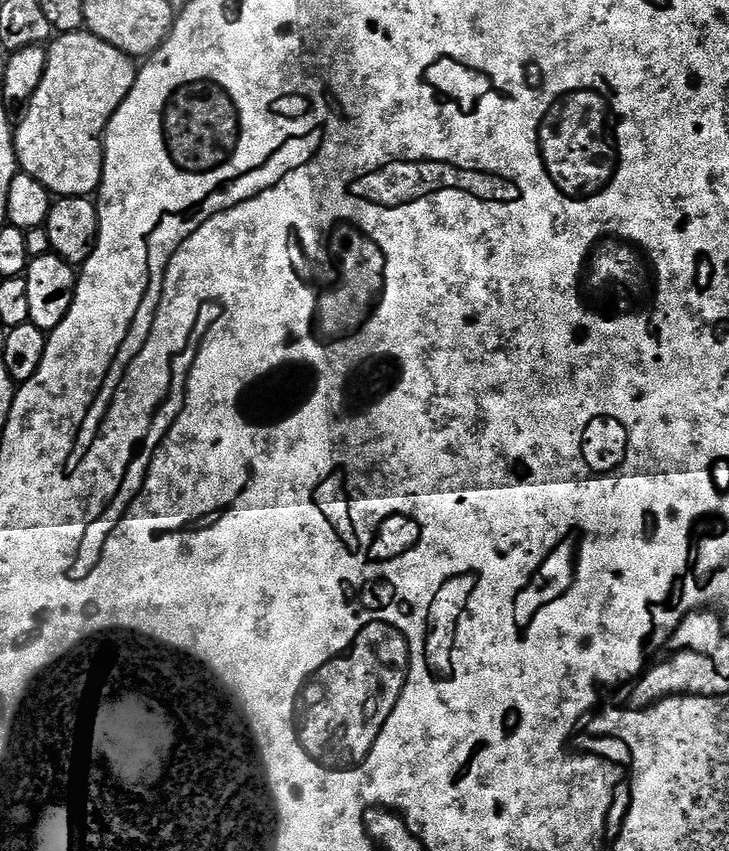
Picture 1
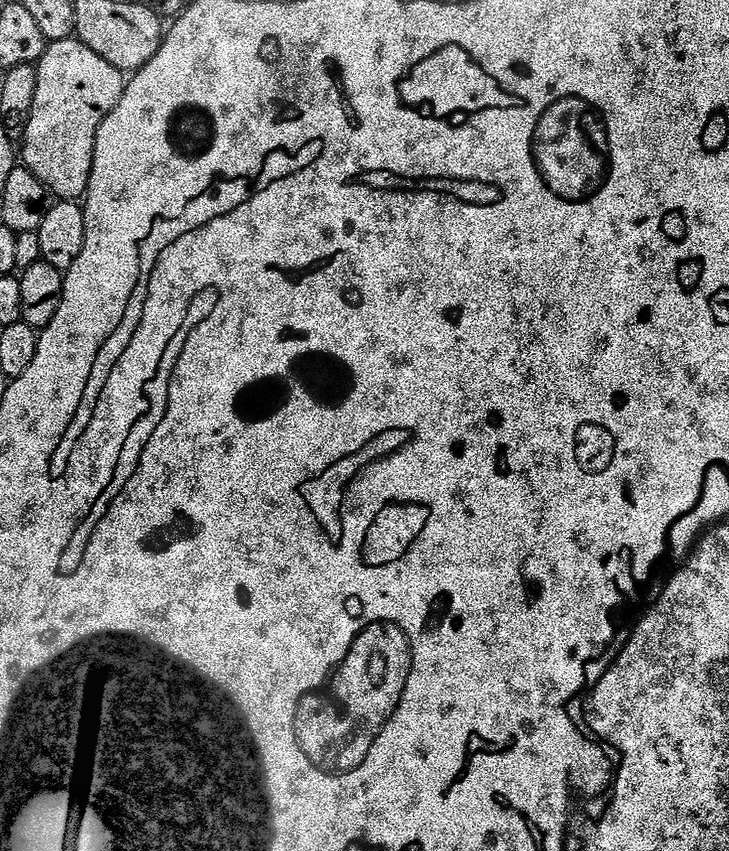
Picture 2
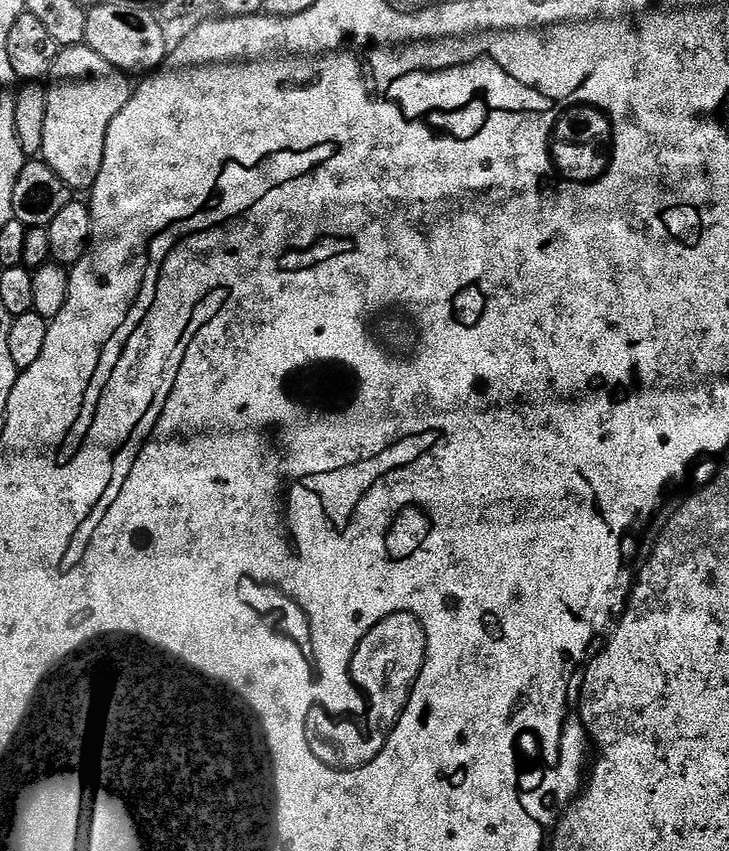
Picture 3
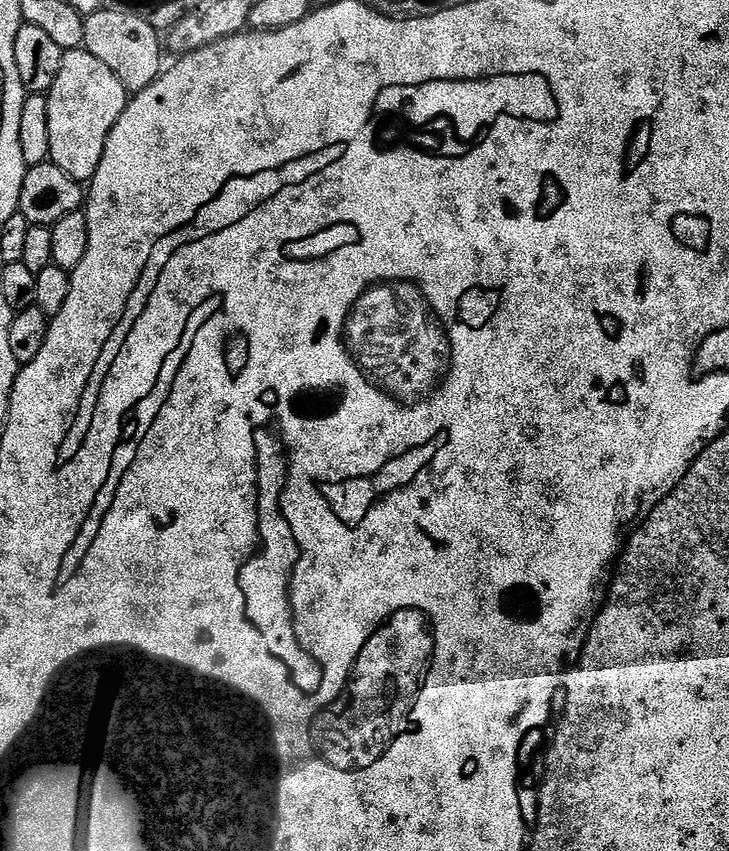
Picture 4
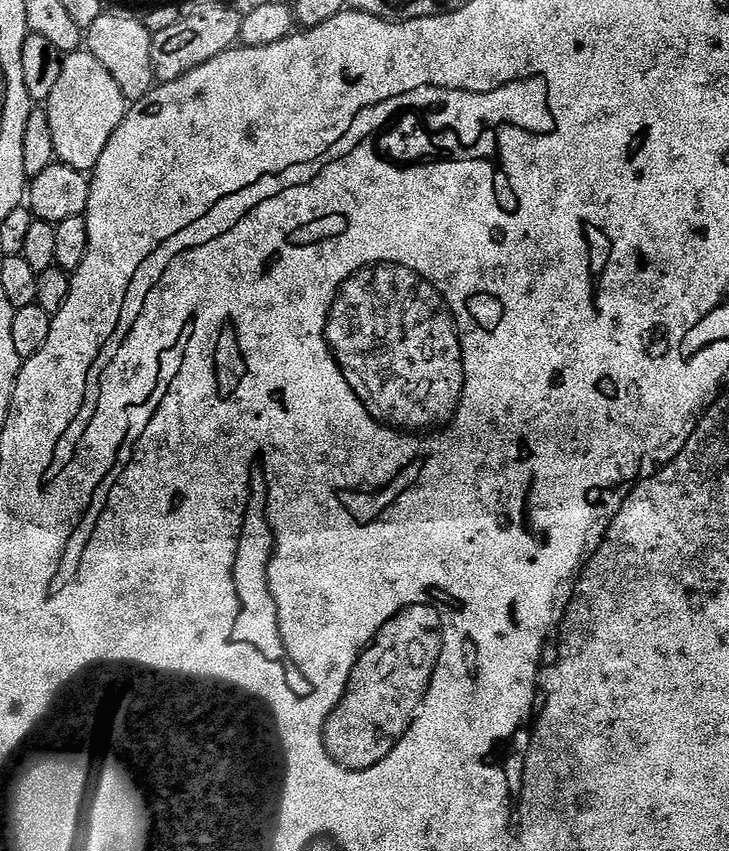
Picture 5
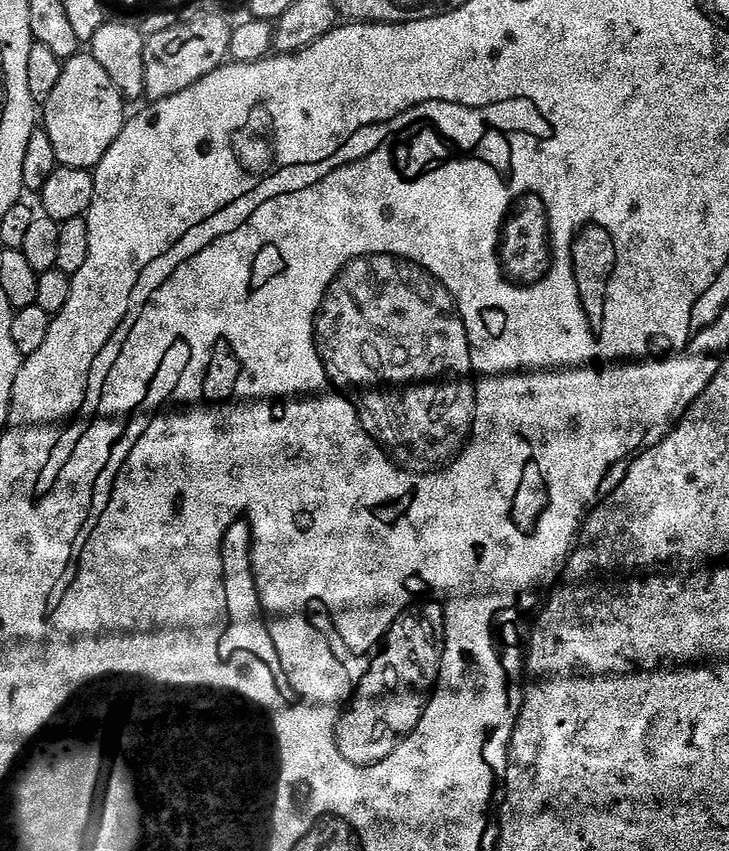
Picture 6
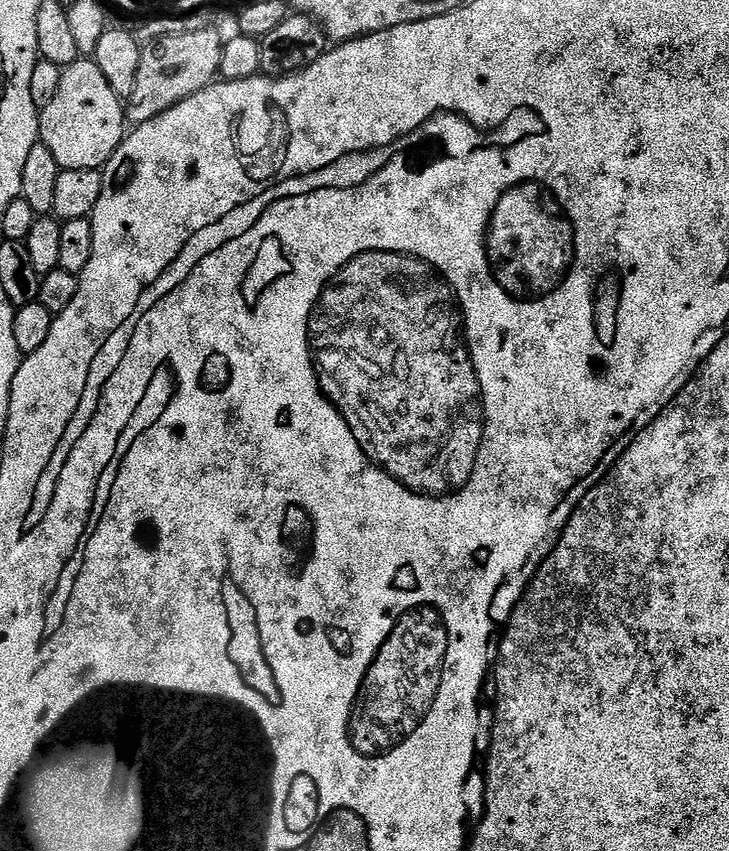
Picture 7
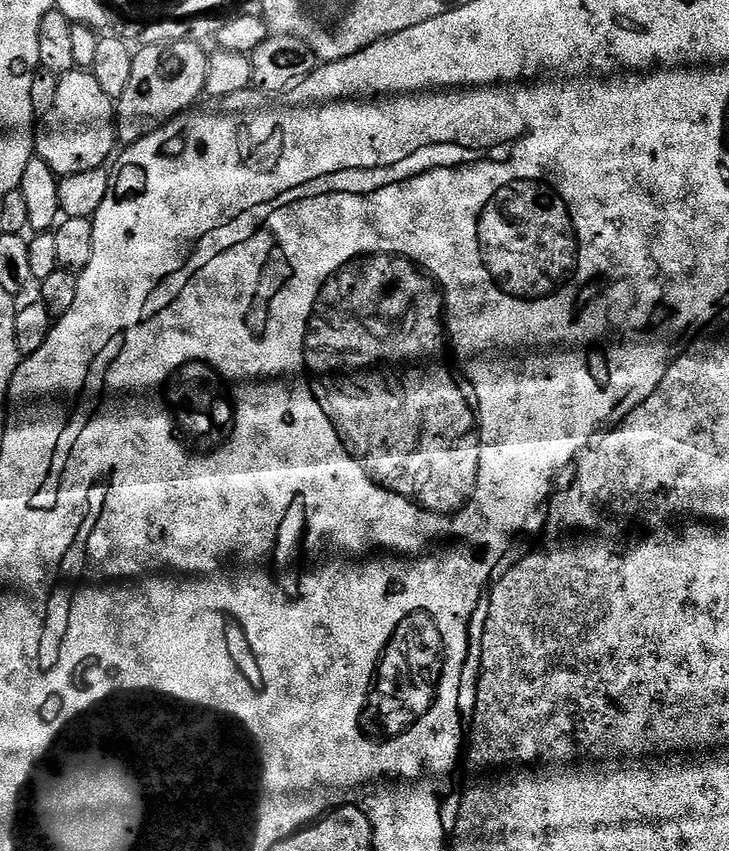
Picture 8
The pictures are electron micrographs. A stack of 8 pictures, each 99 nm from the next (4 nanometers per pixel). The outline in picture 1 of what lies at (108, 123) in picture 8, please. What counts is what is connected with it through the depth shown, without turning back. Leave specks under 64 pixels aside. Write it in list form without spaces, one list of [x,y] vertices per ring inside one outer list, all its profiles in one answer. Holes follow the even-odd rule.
[[[87,30],[57,35],[47,45],[47,50],[46,74],[42,74],[38,90],[34,90],[27,104],[23,105],[24,117],[14,124],[16,162],[19,171],[46,186],[53,197],[91,197],[99,189],[104,169],[104,132],[126,94],[130,94],[138,68],[132,65],[135,64],[133,57],[102,42],[102,38]]]

